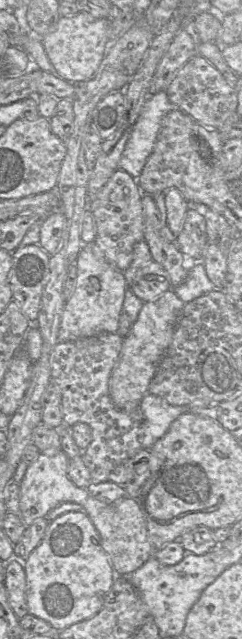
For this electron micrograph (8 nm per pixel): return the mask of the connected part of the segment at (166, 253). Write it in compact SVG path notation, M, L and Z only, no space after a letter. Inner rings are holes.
M143 193L144 241L148 244L152 259L160 264L170 277L172 288L182 284L188 275L183 266L185 256L179 251L176 242L166 240L158 230L154 197Z

